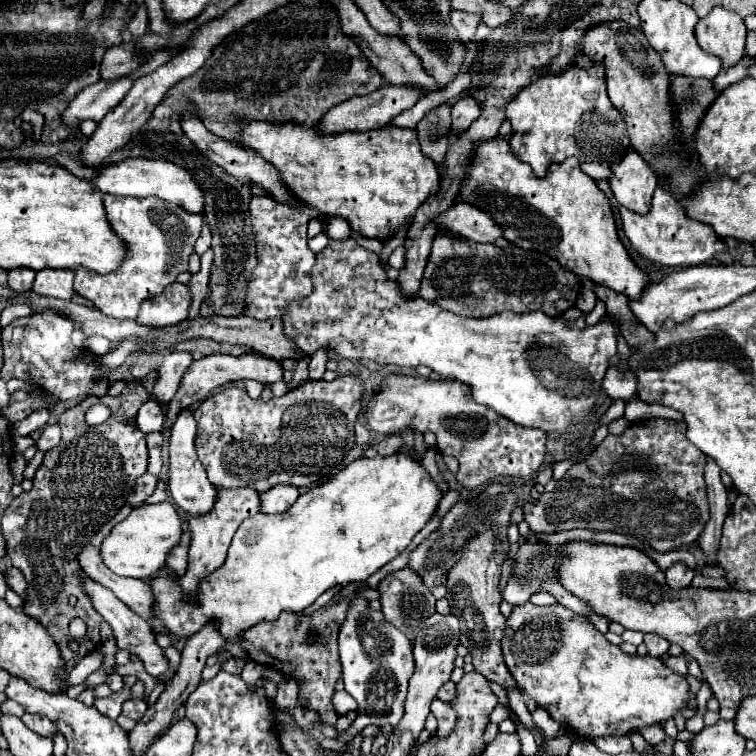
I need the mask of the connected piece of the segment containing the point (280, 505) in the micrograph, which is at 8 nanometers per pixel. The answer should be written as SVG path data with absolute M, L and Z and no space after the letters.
M273 486L271 490L259 494L259 510L261 512L283 512L287 510L299 496L299 490L293 486Z

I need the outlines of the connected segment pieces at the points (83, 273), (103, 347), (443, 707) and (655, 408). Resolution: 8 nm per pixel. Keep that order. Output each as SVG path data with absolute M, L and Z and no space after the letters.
M103 196L103 206L111 228L123 238L129 254L125 262L107 276L77 268L73 288L83 298L89 298L99 312L121 320L135 320L141 300L161 294L167 284L175 282L177 274L187 272L187 260L201 234L203 218L187 214L187 210L179 210L177 206L167 206L167 202L159 198Z
M89 336L89 338L85 338L83 346L89 348L89 350L93 350L95 354L101 354L101 356L109 352L109 342L103 336Z
M435 698L433 704L431 704L431 712L435 714L435 718L439 722L439 728L437 728L435 734L439 738L447 738L447 734L451 734L451 730L455 728L455 722L457 722L455 710L451 710L449 702L443 702L443 700Z
M633 394L629 400L625 400L626 407L624 416L629 422L633 423L651 418L665 418L683 421L683 415L681 412L657 403L646 404L634 395L635 394Z

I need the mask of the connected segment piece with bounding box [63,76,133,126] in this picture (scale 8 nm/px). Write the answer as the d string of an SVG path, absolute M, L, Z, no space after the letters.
M121 76L119 80L99 80L97 84L83 88L63 112L63 122L67 122L67 126L77 126L83 120L99 122L123 100L131 86L133 80L129 76Z

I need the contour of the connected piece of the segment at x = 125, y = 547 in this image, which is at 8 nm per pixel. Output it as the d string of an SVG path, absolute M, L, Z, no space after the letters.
M143 504L139 508L133 508L131 514L111 530L111 534L103 540L101 556L107 568L111 568L111 572L119 576L145 580L163 568L169 552L179 544L181 534L183 520L179 518L173 504Z

